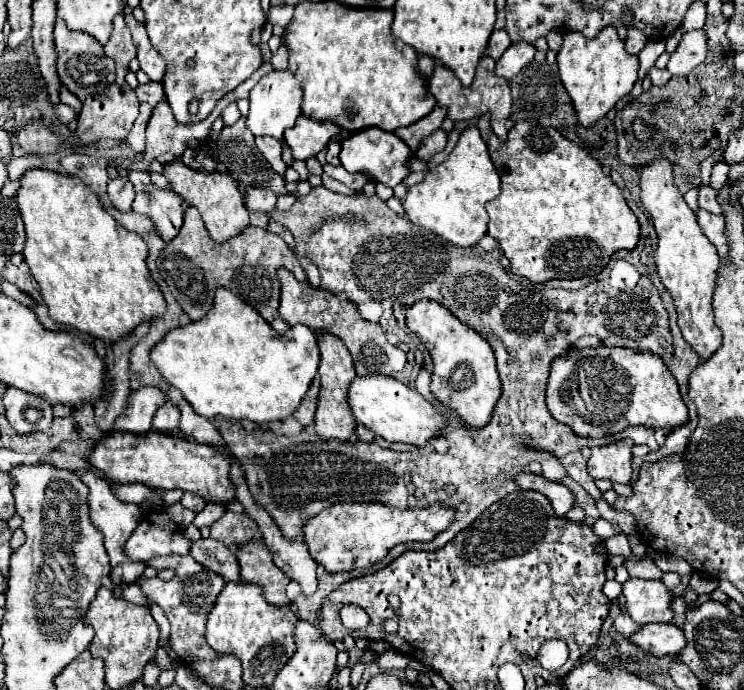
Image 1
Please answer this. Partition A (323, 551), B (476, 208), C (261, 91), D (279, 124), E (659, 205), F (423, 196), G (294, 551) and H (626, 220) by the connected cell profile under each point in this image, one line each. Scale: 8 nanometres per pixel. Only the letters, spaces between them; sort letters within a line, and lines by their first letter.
A
B F
C D
E
G
H

